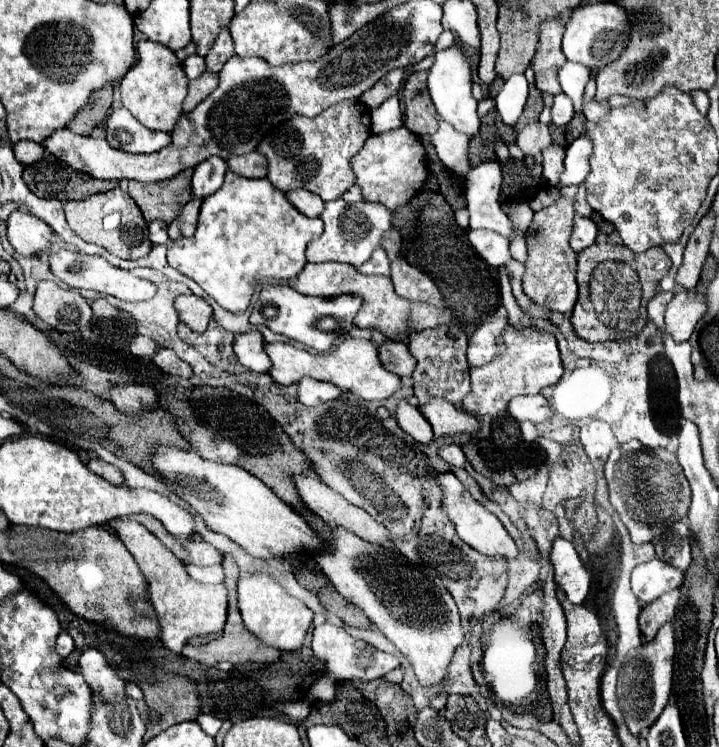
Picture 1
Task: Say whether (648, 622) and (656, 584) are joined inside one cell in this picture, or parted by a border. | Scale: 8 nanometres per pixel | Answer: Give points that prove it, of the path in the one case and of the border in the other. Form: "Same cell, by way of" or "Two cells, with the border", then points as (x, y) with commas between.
Two cells, with the border (643, 606), (650, 604), (651, 602), (653, 602), (653, 600), (658, 600), (663, 594), (666, 594), (667, 592), (672, 592), (676, 589), (680, 589)

